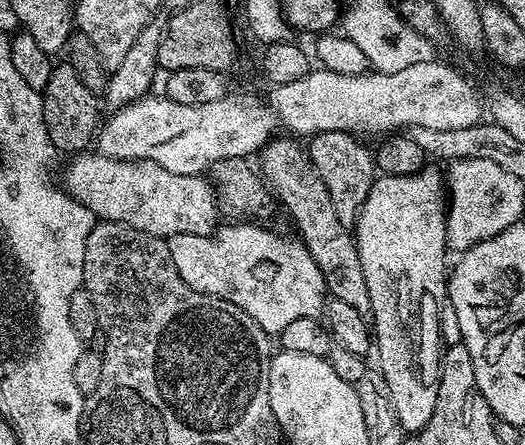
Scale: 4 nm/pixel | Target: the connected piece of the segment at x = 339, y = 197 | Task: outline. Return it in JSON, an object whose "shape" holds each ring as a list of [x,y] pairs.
{"shape":[[[326,131],[310,136],[306,144],[321,181],[325,181],[325,189],[329,189],[333,209],[337,209],[337,221],[341,221],[341,225],[348,229],[354,228],[361,213],[361,205],[365,205],[365,197],[369,197],[369,189],[377,178],[372,152],[369,147],[367,151],[366,145],[358,143],[355,138],[356,136],[349,131]]]}

